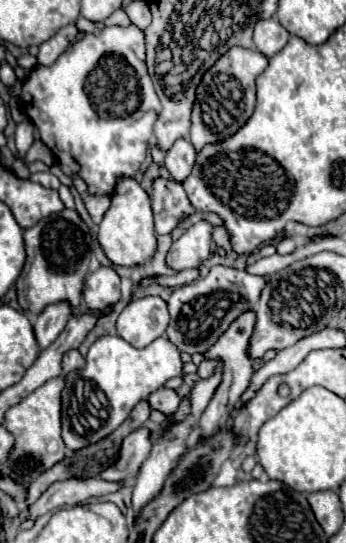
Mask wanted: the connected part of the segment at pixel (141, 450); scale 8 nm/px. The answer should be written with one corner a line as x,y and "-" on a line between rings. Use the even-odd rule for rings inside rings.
142,426
134,430
120,448
120,458
116,464
108,466
100,476
108,482
128,482
134,478
142,466
142,462
148,458
152,450
152,440
150,440
150,428

